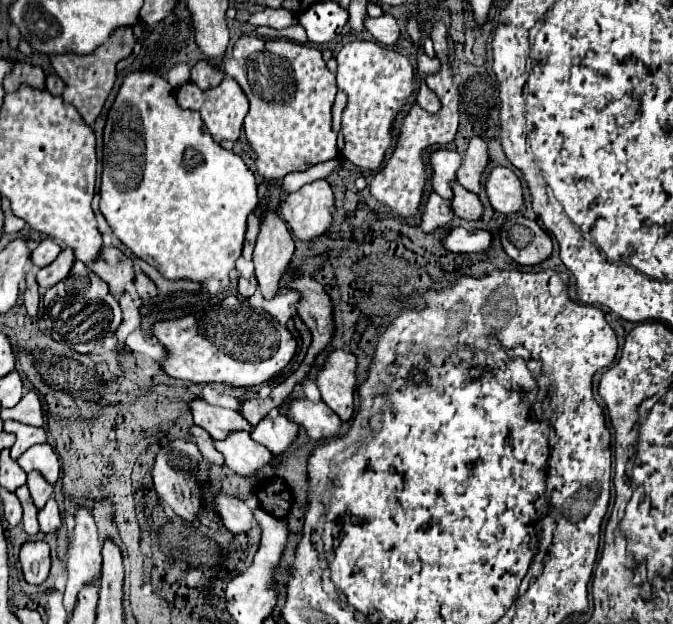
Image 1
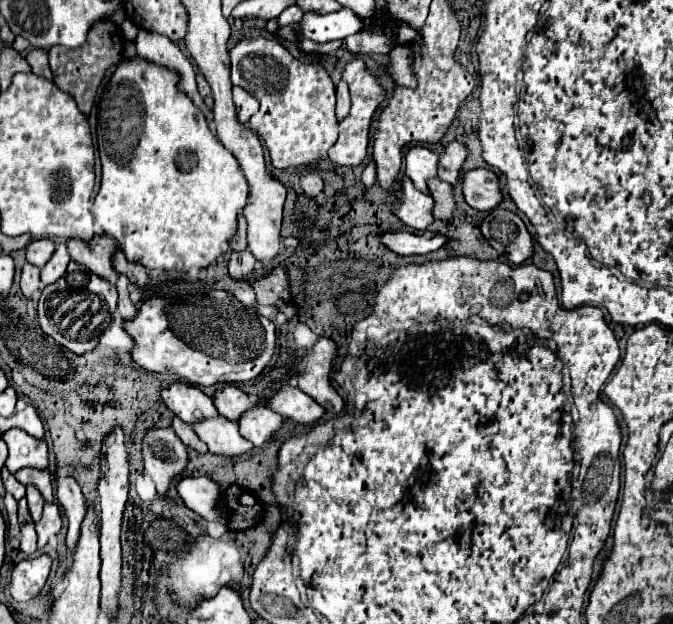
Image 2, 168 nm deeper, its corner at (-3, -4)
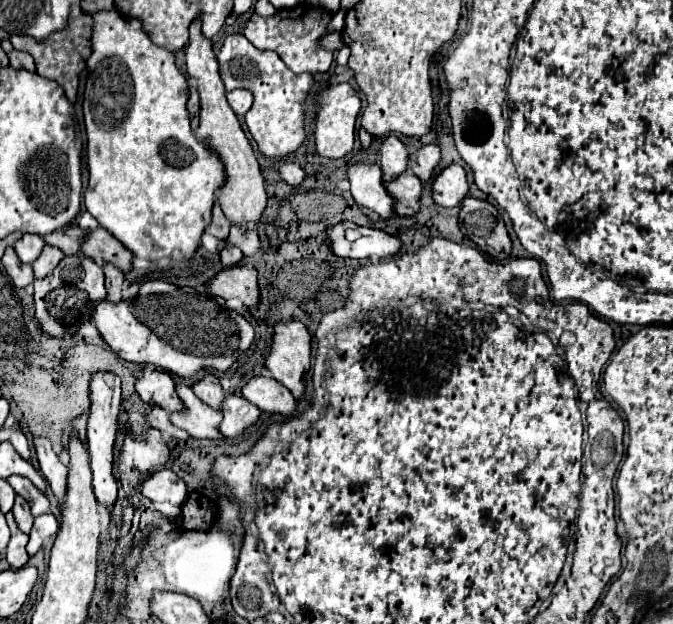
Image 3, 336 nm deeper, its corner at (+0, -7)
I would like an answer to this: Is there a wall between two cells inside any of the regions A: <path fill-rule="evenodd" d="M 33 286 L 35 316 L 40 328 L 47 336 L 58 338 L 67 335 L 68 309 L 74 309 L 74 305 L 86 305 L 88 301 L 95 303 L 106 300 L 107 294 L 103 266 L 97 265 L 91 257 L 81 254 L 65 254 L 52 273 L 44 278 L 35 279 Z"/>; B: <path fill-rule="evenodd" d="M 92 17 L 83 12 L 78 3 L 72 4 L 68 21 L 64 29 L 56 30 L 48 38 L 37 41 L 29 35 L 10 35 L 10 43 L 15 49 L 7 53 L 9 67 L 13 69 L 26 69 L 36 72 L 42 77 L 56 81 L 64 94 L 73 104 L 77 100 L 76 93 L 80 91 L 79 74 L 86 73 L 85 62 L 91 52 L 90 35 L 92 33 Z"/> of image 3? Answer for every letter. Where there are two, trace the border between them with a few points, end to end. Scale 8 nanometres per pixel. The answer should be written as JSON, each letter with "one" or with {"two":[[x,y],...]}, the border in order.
{"A":"one","B":{"two":[[15,49],[21,49],[32,57],[35,71]]}}

